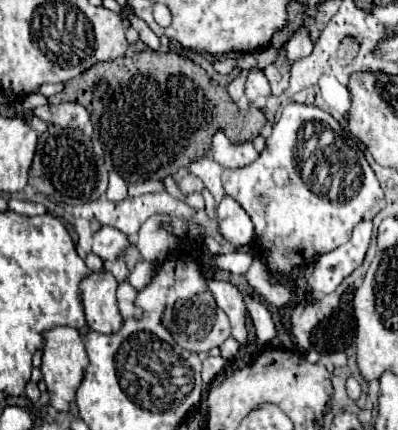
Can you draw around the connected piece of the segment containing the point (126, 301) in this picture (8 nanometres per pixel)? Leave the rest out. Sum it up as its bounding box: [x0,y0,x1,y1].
[116,282,140,318]

